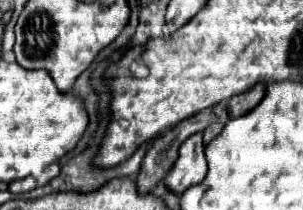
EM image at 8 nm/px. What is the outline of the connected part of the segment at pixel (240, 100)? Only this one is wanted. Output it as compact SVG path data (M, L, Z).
M262 83L262 85L254 85L254 87L250 89L250 93L234 95L234 97L228 101L228 105L230 105L230 117L234 119L234 117L240 117L240 115L248 113L250 109L254 109L254 107L262 101L264 91L266 91L266 85Z

